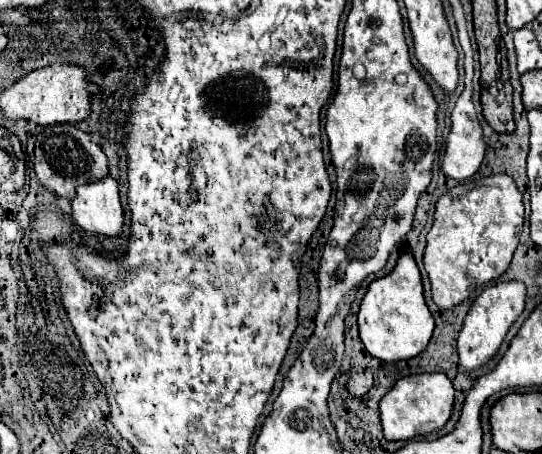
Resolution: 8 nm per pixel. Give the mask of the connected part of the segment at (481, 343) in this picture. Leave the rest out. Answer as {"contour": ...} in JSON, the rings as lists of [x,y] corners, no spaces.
{"contour":[[[503,281],[503,283],[487,287],[473,301],[473,305],[463,321],[463,329],[457,337],[457,351],[459,351],[461,367],[465,371],[473,371],[473,369],[479,369],[481,365],[485,365],[487,361],[491,361],[491,357],[499,351],[509,327],[521,315],[523,309],[525,309],[525,285],[523,283]]]}

